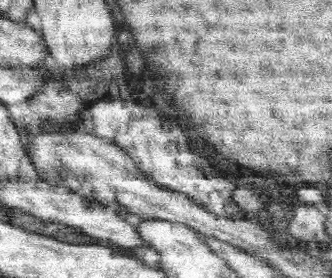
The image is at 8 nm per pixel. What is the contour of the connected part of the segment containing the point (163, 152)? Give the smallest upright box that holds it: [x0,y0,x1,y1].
[79,97,241,217]

